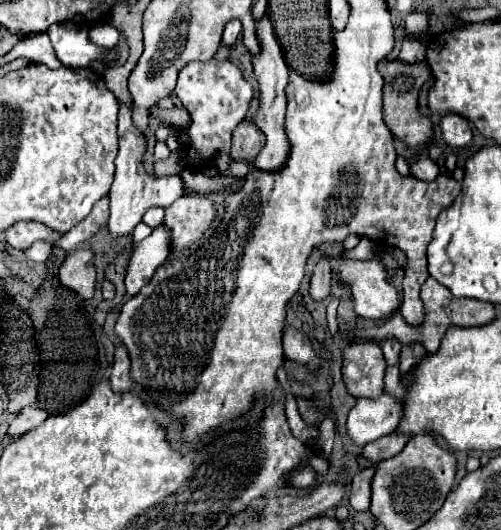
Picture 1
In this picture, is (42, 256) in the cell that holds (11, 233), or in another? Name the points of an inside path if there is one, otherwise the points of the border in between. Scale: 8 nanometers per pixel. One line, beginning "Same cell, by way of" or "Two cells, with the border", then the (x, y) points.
Two cells, with the border (22, 253), (25, 249), (28, 249), (30, 246), (32, 246), (32, 244), (35, 244), (39, 241), (50, 243), (55, 247)

